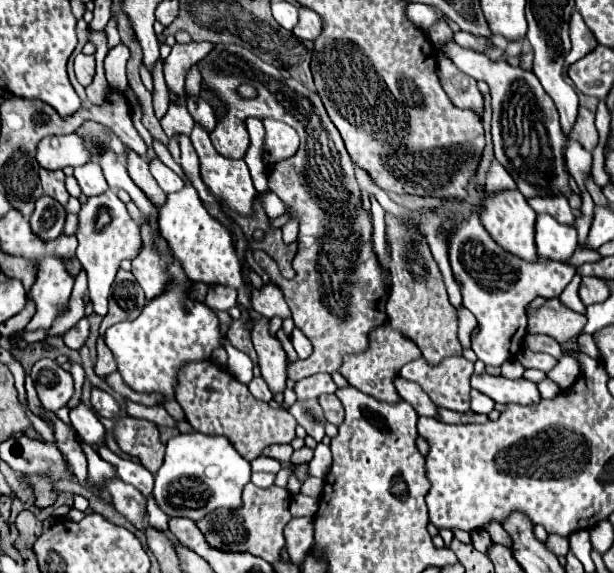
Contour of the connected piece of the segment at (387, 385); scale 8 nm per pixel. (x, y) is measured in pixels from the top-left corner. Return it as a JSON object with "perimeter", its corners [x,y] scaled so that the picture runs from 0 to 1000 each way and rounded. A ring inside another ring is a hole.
{"perimeter":[[[621,565],[621,569],[607,572],[607,579],[601,583],[601,604],[594,614],[559,621],[559,635],[555,635],[552,649],[565,660],[565,667],[575,677],[581,677],[614,698],[640,705],[640,702],[650,702],[647,681],[640,674],[647,649],[656,642],[656,635],[663,635],[666,628],[676,628],[682,621],[686,621],[686,611],[679,607],[679,600],[673,600],[673,593],[660,593],[660,586],[653,586],[653,579],[647,579],[643,572],[634,572],[634,565]]]}

